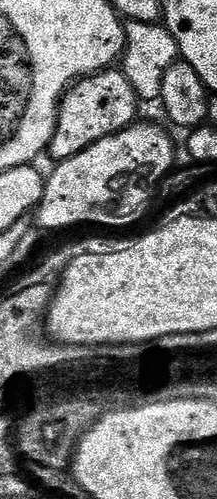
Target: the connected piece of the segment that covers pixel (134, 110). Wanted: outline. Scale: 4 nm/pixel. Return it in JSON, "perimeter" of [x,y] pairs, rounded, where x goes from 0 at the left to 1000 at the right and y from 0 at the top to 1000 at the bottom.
{"perimeter":[[[558,140],[456,142],[447,150],[396,150],[355,166],[327,166],[267,208],[267,238],[230,275],[221,311],[235,311],[249,323],[350,315],[350,307],[406,299],[406,291],[594,255],[641,236],[636,212],[641,194],[608,170],[590,170]]]}

